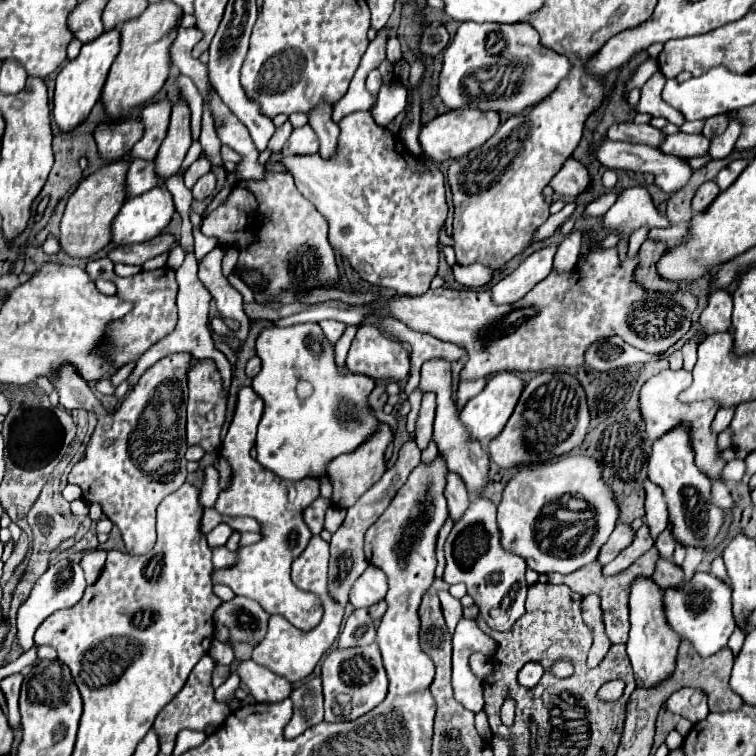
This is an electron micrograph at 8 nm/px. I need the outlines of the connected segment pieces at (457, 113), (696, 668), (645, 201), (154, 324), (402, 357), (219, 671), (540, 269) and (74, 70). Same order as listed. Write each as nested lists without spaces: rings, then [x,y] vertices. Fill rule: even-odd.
[[[458,108],[450,110],[446,114],[436,116],[432,122],[422,126],[420,132],[420,144],[424,154],[434,160],[436,164],[450,160],[450,158],[460,158],[466,156],[470,150],[480,148],[500,126],[500,114],[498,112],[482,112],[474,108]]]
[[[682,642],[682,648],[680,648],[684,654],[680,654],[678,658],[678,666],[676,666],[676,672],[674,672],[674,692],[680,690],[682,686],[690,686],[690,688],[700,688],[708,694],[708,704],[712,708],[712,712],[726,712],[726,710],[738,710],[742,706],[742,698],[738,698],[730,686],[728,686],[728,680],[730,680],[730,670],[732,670],[732,652],[730,648],[724,648],[720,650],[718,654],[714,656],[698,656],[698,652],[694,652],[694,646],[690,642]]]
[[[628,188],[624,190],[616,204],[604,214],[604,226],[608,226],[612,232],[618,232],[622,238],[618,242],[618,252],[620,259],[624,260],[628,251],[628,236],[632,230],[640,226],[650,226],[650,228],[668,228],[670,220],[660,214],[646,188]]]
[[[98,258],[98,260],[90,260],[86,264],[86,274],[92,280],[96,280],[96,278],[112,280],[118,286],[118,298],[130,300],[134,304],[134,310],[128,316],[124,316],[122,320],[112,324],[110,336],[106,338],[104,348],[100,350],[104,356],[110,356],[114,360],[116,368],[120,368],[130,360],[138,360],[138,356],[142,356],[142,352],[146,352],[152,344],[156,344],[158,340],[162,340],[164,336],[168,336],[176,328],[178,310],[174,304],[174,296],[176,296],[178,286],[176,286],[174,270],[168,266],[158,268],[158,270],[150,270],[150,272],[140,272],[130,278],[116,276],[112,268],[114,268],[114,264],[108,258]]]
[[[362,324],[352,340],[346,366],[352,372],[368,374],[376,380],[406,380],[410,354],[398,340],[386,336],[376,324]]]
[[[216,665],[212,673],[212,686],[214,689],[221,686],[230,676],[230,673],[229,666]]]
[[[546,246],[530,254],[512,274],[492,286],[492,298],[496,304],[512,304],[526,296],[540,280],[552,272],[552,262],[558,246]]]
[[[112,28],[108,32],[102,32],[96,40],[88,42],[82,46],[78,58],[68,60],[62,70],[56,76],[56,90],[54,90],[54,120],[62,130],[72,130],[78,124],[82,124],[86,120],[86,116],[90,114],[92,106],[96,104],[96,100],[102,94],[102,86],[106,82],[108,70],[112,66],[112,62],[116,60],[120,52],[120,30]]]

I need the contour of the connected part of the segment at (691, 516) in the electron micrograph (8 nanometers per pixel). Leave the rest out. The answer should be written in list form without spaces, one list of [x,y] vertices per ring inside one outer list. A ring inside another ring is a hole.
[[[678,426],[654,442],[648,462],[648,478],[658,484],[666,496],[670,532],[674,540],[682,546],[712,548],[724,524],[724,510],[712,502],[712,482],[706,480],[706,476],[694,464],[694,452],[686,426]]]

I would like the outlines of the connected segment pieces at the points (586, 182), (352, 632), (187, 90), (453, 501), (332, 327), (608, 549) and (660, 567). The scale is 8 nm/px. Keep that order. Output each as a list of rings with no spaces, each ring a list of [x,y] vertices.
[[[574,158],[566,160],[564,166],[560,168],[560,172],[550,182],[554,192],[558,192],[562,196],[572,196],[572,198],[586,192],[590,188],[590,184],[592,184],[592,180],[590,180],[588,170]]]
[[[358,608],[348,616],[344,630],[340,632],[338,646],[340,648],[366,646],[374,642],[374,638],[376,638],[376,626],[368,614],[368,608]]]
[[[182,74],[177,76],[177,83],[180,87],[181,95],[184,96],[191,109],[191,133],[192,139],[198,140],[201,131],[201,120],[203,113],[203,97],[197,90],[191,78]]]
[[[454,472],[446,474],[446,500],[448,500],[448,510],[450,510],[452,520],[458,520],[470,504],[466,484]]]
[[[323,320],[319,322],[322,330],[325,333],[325,336],[330,339],[330,342],[335,345],[340,336],[343,334],[346,325],[340,324],[342,322],[338,322],[335,320]]]
[[[622,522],[616,524],[616,528],[614,528],[610,540],[608,540],[608,542],[602,546],[602,550],[600,550],[598,562],[600,562],[600,564],[612,562],[624,548],[630,546],[630,542],[634,540],[634,536],[636,536],[636,530],[634,530],[630,524],[622,524]]]
[[[660,558],[656,564],[656,572],[652,576],[652,580],[662,588],[680,588],[684,584],[684,572],[682,568],[678,568],[674,562]]]

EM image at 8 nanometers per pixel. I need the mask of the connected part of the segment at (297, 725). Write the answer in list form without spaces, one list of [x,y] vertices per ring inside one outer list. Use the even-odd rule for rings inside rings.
[[[320,678],[308,680],[304,686],[296,688],[290,696],[294,702],[294,716],[288,722],[284,736],[296,738],[306,728],[318,724],[324,720],[324,708],[322,708],[322,682]]]

